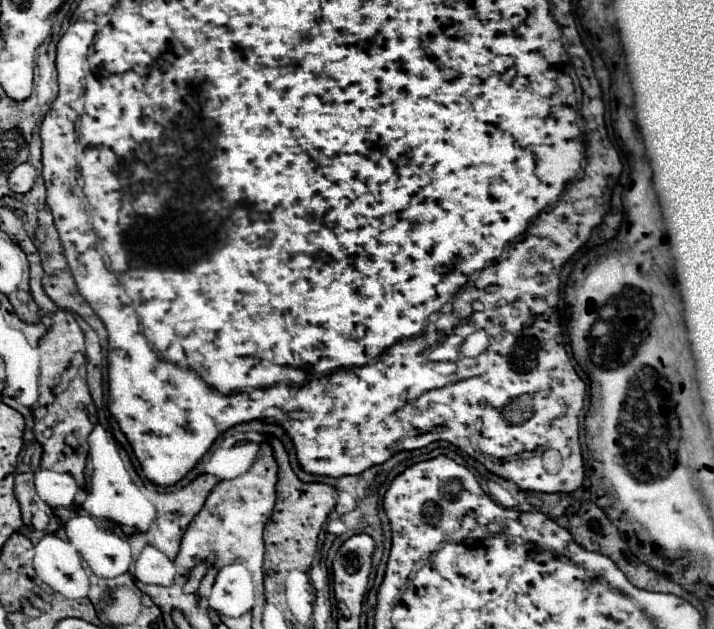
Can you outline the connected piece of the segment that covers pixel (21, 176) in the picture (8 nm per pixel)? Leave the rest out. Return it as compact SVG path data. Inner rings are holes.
M21 163L21 165L17 165L11 171L11 175L9 175L9 187L15 193L27 193L35 185L35 177L37 177L35 167L29 165L29 163Z

